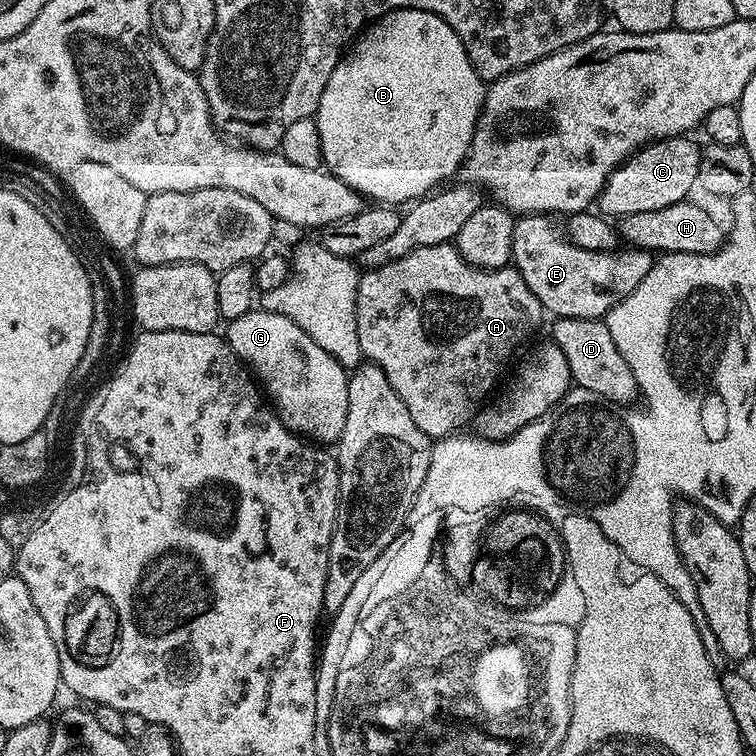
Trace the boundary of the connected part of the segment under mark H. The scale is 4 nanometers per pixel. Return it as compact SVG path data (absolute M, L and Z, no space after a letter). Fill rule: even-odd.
M686 199L663 210L645 210L643 214L619 217L619 239L625 245L643 248L653 254L710 254L718 251L726 239L725 229L720 229L719 222L702 205L692 203L691 199Z

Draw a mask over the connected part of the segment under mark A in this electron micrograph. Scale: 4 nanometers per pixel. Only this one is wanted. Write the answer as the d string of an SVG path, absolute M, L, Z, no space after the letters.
M455 243L439 244L438 246L422 246L394 262L386 262L386 266L367 269L360 277L358 294L356 295L356 334L355 343L360 343L360 352L365 361L379 366L386 374L390 386L394 386L394 394L402 398L406 410L410 410L410 418L418 425L422 434L439 438L448 436L451 432L459 430L463 424L471 425L474 417L480 409L485 407L486 401L493 395L492 387L500 376L500 371L512 360L512 355L531 338L540 324L540 319L545 319L546 313L543 306L534 298L534 290L526 286L526 278L514 266L502 268L471 268L465 260L460 257Z

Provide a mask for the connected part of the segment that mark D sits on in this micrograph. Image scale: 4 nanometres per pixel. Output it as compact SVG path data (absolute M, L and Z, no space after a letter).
M566 318L553 319L551 343L556 344L566 354L566 366L570 366L573 385L585 388L601 395L614 404L631 405L637 399L638 389L634 370L622 358L622 350L614 346L614 338L610 335L607 323L603 319Z

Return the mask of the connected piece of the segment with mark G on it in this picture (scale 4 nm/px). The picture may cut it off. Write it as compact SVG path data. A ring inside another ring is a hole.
M253 310L242 314L242 318L227 321L226 328L228 344L258 377L280 421L291 432L317 445L335 445L346 426L349 378L346 368L344 372L343 366L332 357L335 355L318 346L302 326L281 312Z

